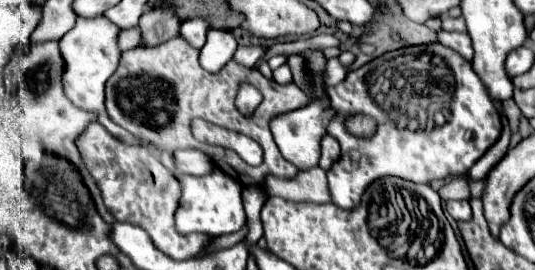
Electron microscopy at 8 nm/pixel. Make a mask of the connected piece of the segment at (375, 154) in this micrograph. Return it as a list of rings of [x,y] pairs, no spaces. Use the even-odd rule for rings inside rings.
[[[441,43],[409,45],[397,51],[389,51],[369,61],[361,69],[351,71],[343,83],[339,83],[337,87],[329,87],[327,95],[331,99],[331,107],[337,111],[327,131],[341,143],[341,157],[327,171],[329,191],[331,201],[345,211],[355,211],[365,189],[379,177],[395,175],[413,183],[427,185],[437,179],[467,177],[469,169],[501,135],[499,113],[471,63],[467,63],[467,59]],[[357,113],[375,119],[377,131],[371,137],[357,137],[347,131],[347,117]]]

